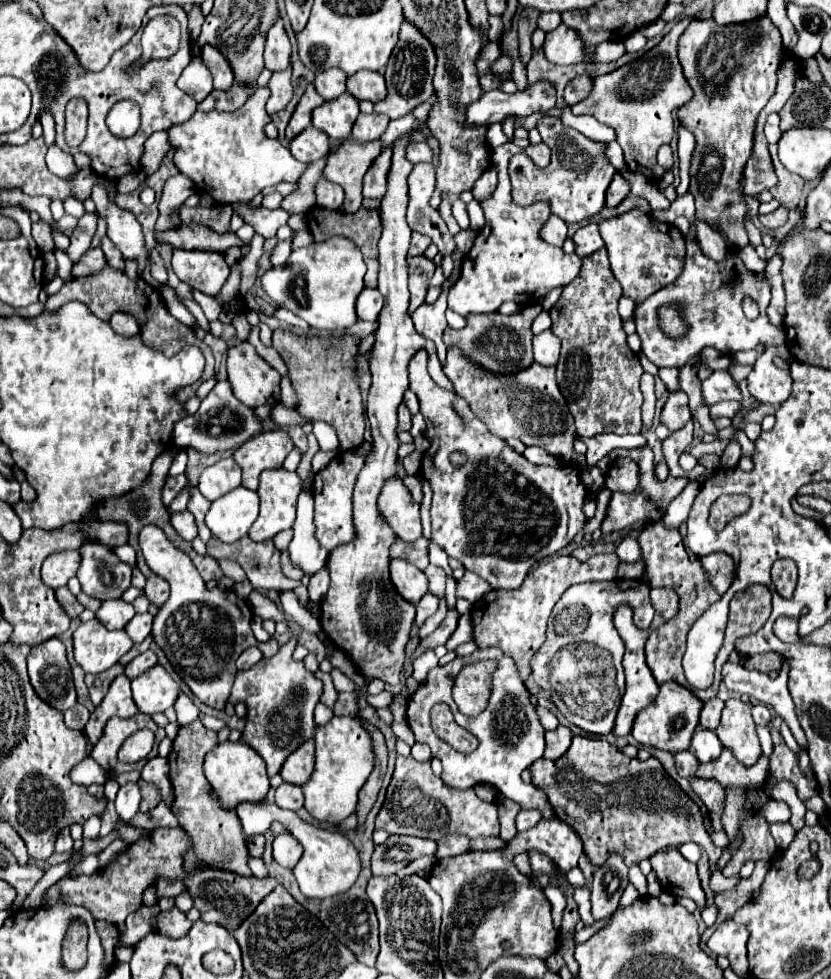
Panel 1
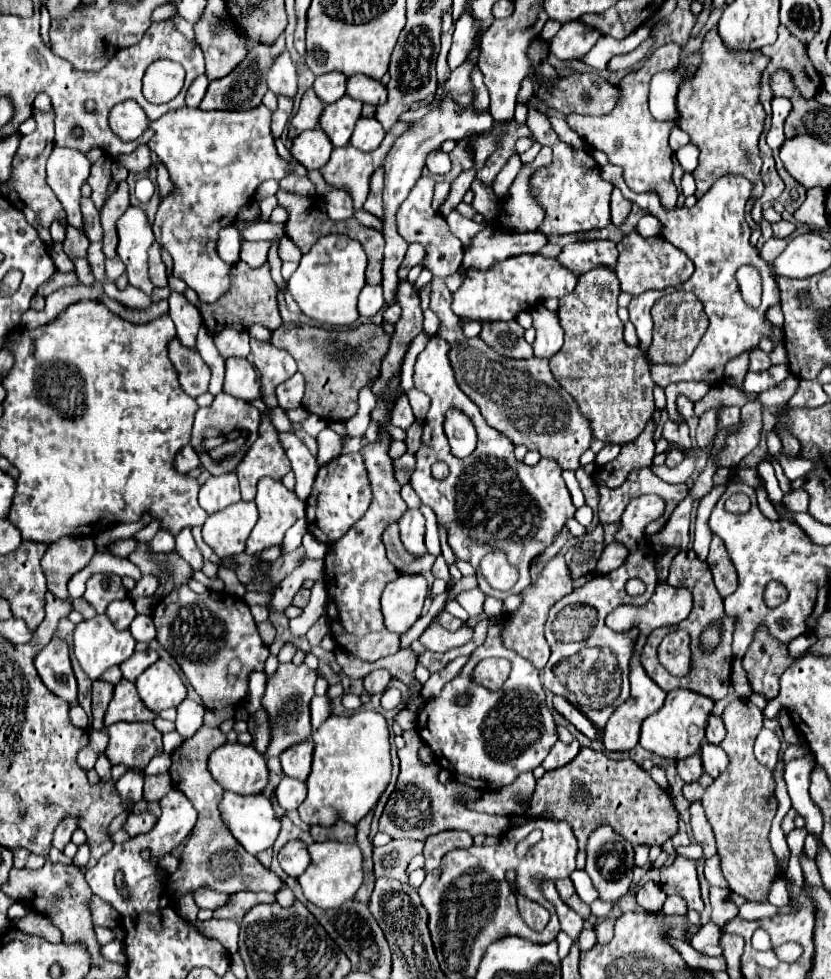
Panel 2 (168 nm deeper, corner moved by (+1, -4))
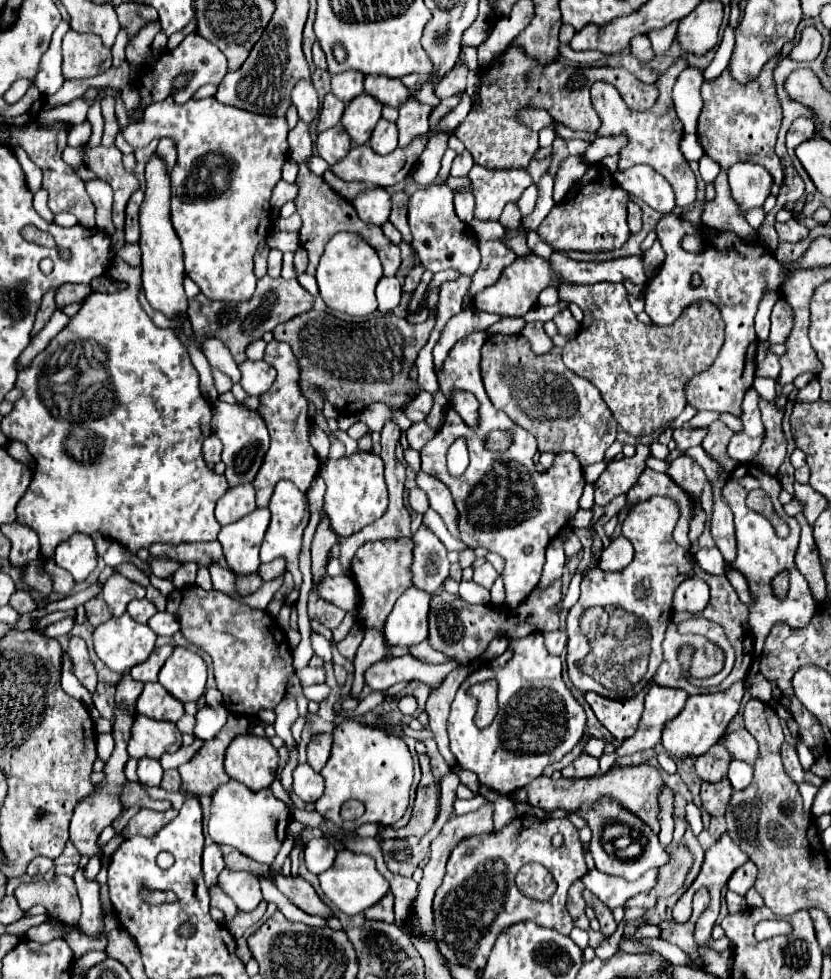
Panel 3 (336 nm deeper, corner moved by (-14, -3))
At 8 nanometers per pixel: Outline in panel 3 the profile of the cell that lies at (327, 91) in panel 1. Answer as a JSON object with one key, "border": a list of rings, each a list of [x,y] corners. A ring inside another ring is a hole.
{"border":[[[347,70],[347,72],[335,74],[335,76],[331,76],[331,92],[347,104],[363,92],[363,78],[365,76],[357,70]]]}

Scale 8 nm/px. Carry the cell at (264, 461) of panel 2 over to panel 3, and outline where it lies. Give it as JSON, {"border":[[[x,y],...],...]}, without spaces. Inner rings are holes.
{"border":[[[271,340],[265,348],[265,362],[277,370],[277,378],[273,382],[273,388],[261,396],[261,406],[259,406],[259,412],[271,434],[271,448],[265,454],[263,464],[253,480],[253,486],[257,490],[257,506],[269,506],[269,498],[279,480],[287,478],[299,490],[305,492],[309,488],[309,482],[319,472],[319,458],[307,440],[309,416],[307,416],[307,398],[299,388],[299,360],[289,344]]]}

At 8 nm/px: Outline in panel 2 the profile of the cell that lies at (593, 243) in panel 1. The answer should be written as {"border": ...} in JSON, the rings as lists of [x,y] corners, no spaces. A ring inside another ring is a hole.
{"border":[[[584,241],[584,243],[570,243],[562,247],[562,253],[556,257],[560,265],[566,265],[568,271],[574,275],[584,275],[596,265],[610,265],[616,267],[616,243],[612,241]]]}

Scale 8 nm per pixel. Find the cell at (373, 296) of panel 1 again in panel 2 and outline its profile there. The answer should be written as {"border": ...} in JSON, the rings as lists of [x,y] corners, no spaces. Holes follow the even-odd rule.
{"border":[[[364,285],[358,297],[358,313],[362,317],[372,317],[382,309],[382,305],[384,305],[384,297],[380,285]]]}

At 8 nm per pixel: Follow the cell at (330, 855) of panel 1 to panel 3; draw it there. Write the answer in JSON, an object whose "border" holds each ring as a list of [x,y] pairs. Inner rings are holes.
{"border":[[[341,850],[337,852],[335,864],[325,870],[323,874],[319,874],[319,882],[321,882],[321,890],[323,894],[345,914],[359,914],[365,908],[369,908],[371,904],[375,904],[377,900],[383,898],[383,894],[389,890],[387,880],[377,872],[375,868],[375,860],[367,854],[357,854],[351,850]]]}

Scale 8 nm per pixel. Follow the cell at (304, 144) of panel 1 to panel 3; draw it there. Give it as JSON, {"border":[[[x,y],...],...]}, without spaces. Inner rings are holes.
{"border":[[[341,124],[333,126],[331,130],[325,130],[319,134],[317,138],[317,152],[319,156],[329,164],[337,164],[339,160],[343,160],[347,156],[347,152],[351,150],[351,138],[347,136],[345,128]]]}

